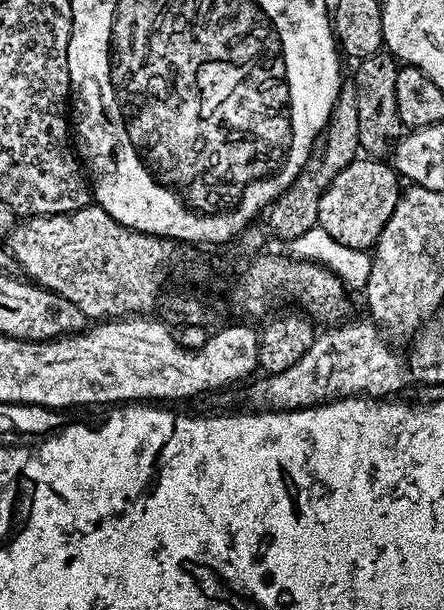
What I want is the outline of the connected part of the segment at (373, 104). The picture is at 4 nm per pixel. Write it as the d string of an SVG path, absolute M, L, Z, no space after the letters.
M381 49L355 64L356 100L358 101L358 141L360 150L368 157L384 157L389 154L402 136L402 124L398 117L396 82L400 67L398 60Z

